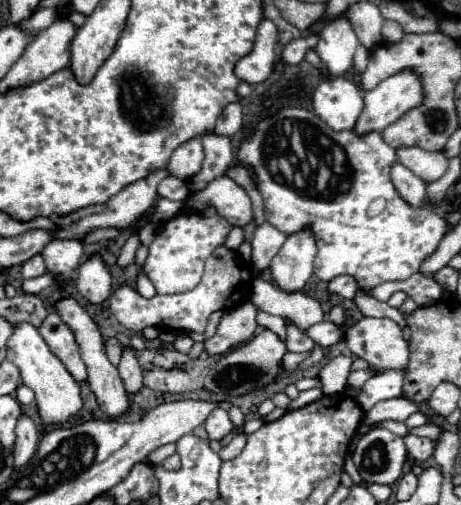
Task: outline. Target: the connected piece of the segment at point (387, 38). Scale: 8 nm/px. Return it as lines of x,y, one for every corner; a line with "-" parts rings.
385,21
381,35
385,43
399,43
399,39
403,39
403,29
397,21

